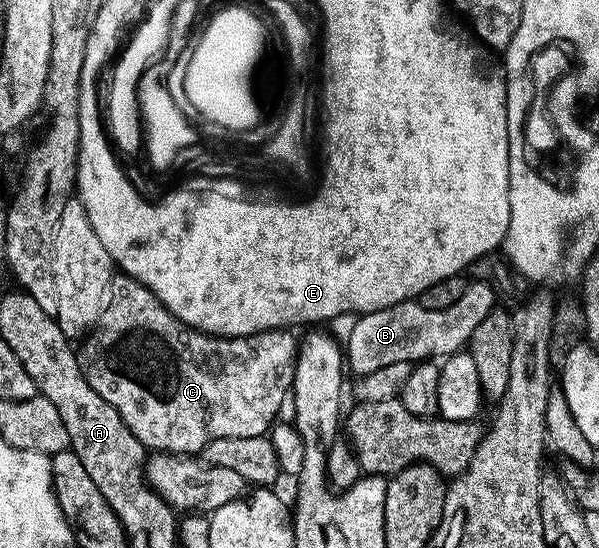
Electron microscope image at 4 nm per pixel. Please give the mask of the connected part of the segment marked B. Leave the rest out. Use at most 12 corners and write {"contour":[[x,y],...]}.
{"contour":[[468,282],[457,305],[417,301],[356,318],[345,363],[385,365],[446,357],[496,310],[494,287]]}

